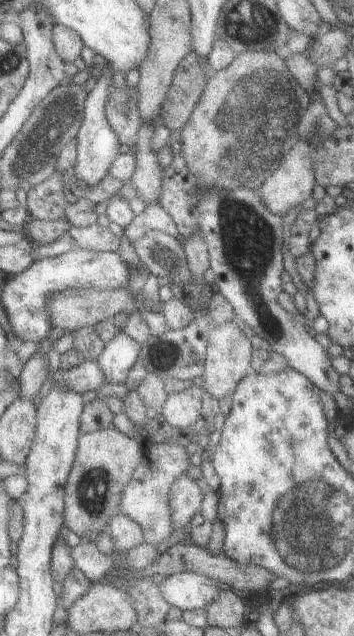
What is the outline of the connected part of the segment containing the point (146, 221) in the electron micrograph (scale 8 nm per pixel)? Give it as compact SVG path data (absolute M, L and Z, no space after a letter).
M149 204L144 207L142 213L134 215L131 223L123 228L123 238L130 243L140 238L148 230L160 231L176 236L173 220L162 210L158 204Z

